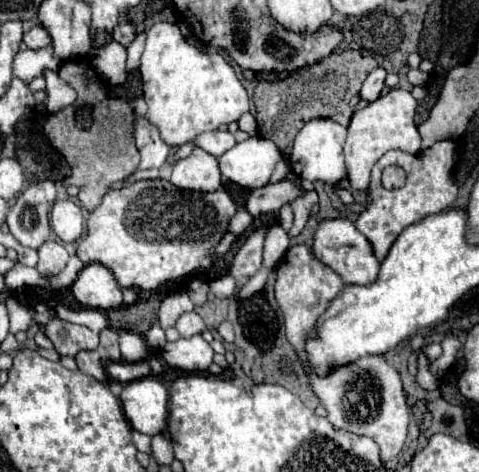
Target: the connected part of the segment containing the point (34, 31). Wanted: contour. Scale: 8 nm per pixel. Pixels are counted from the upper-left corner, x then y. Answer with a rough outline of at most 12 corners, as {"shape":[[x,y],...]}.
{"shape":[[38,23],[26,35],[30,49],[40,49],[52,43],[50,33]]}

